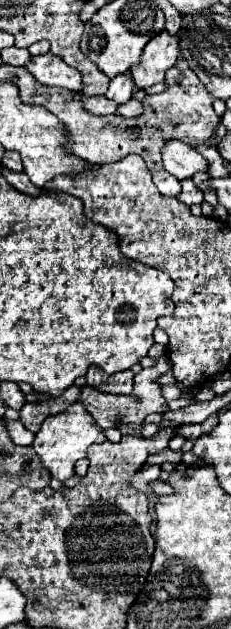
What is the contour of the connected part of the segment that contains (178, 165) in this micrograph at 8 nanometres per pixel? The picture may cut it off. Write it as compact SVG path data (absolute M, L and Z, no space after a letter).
M168 140L162 148L162 162L164 168L176 176L178 180L190 178L200 170L206 170L208 164L206 160L188 144L180 142L180 140Z

